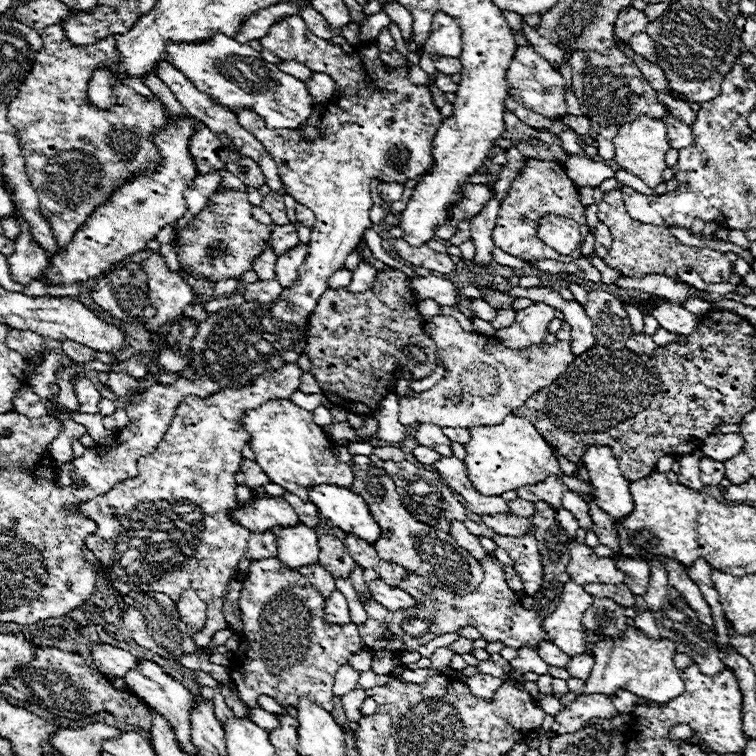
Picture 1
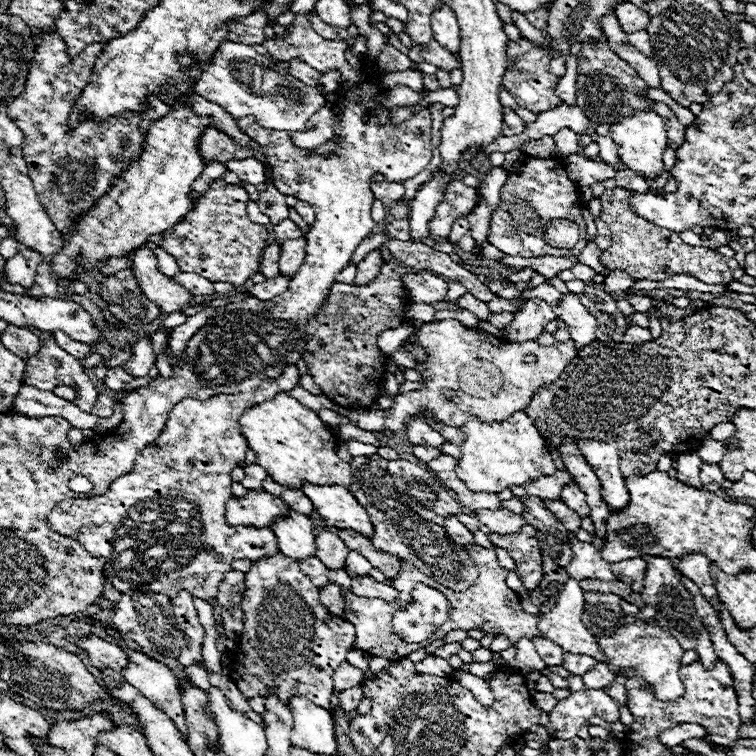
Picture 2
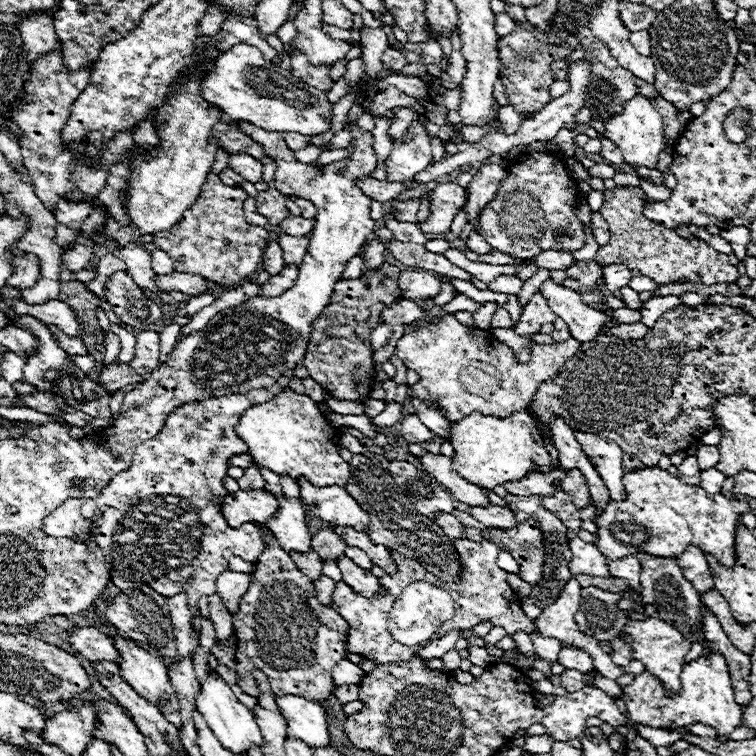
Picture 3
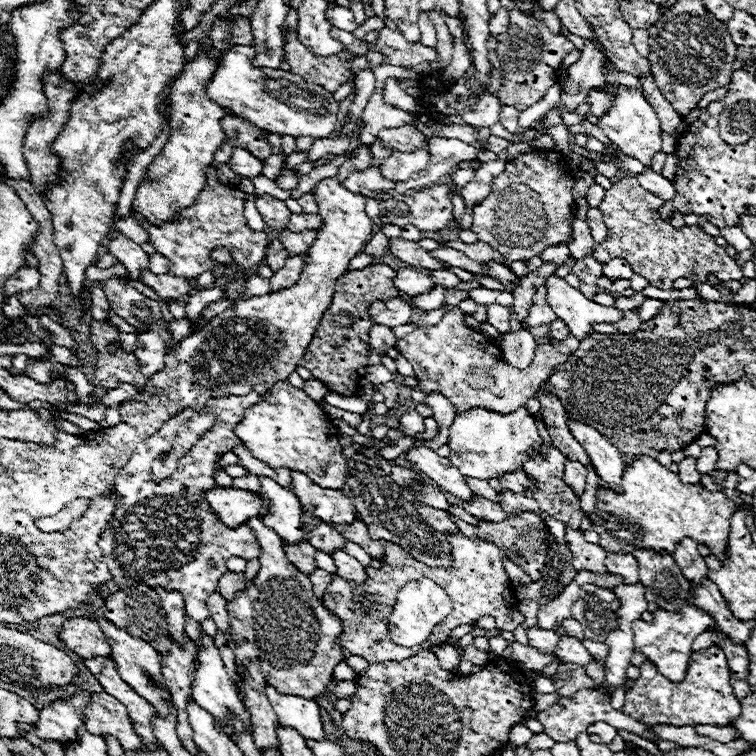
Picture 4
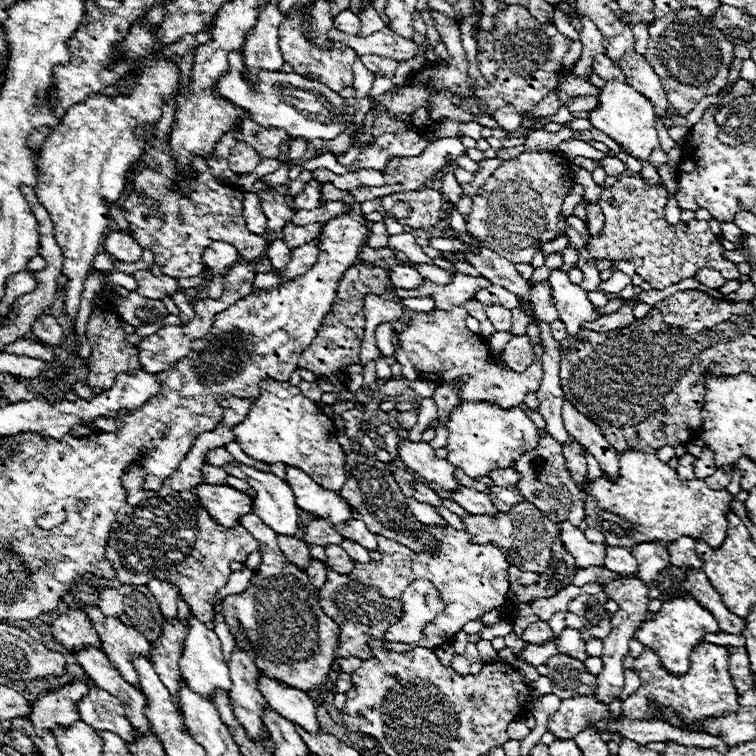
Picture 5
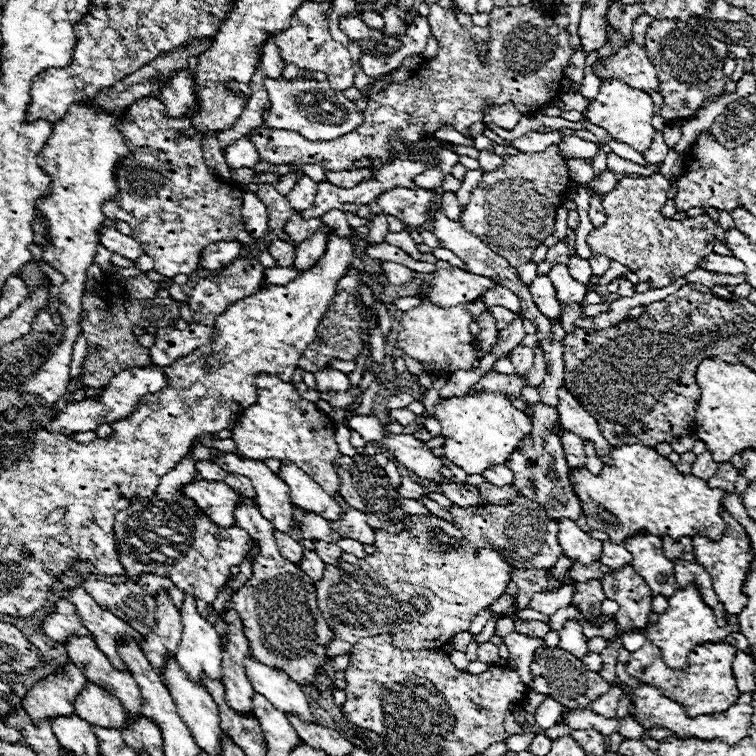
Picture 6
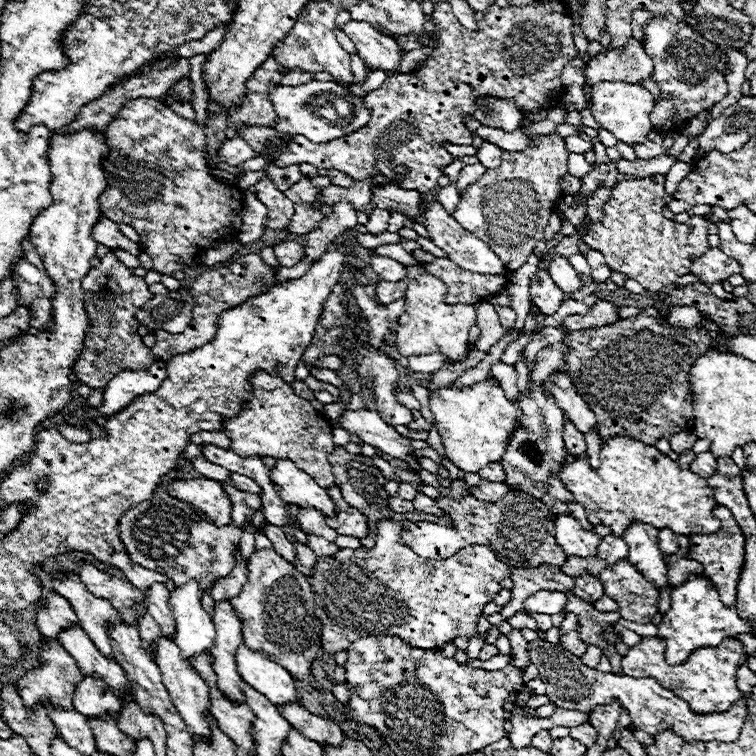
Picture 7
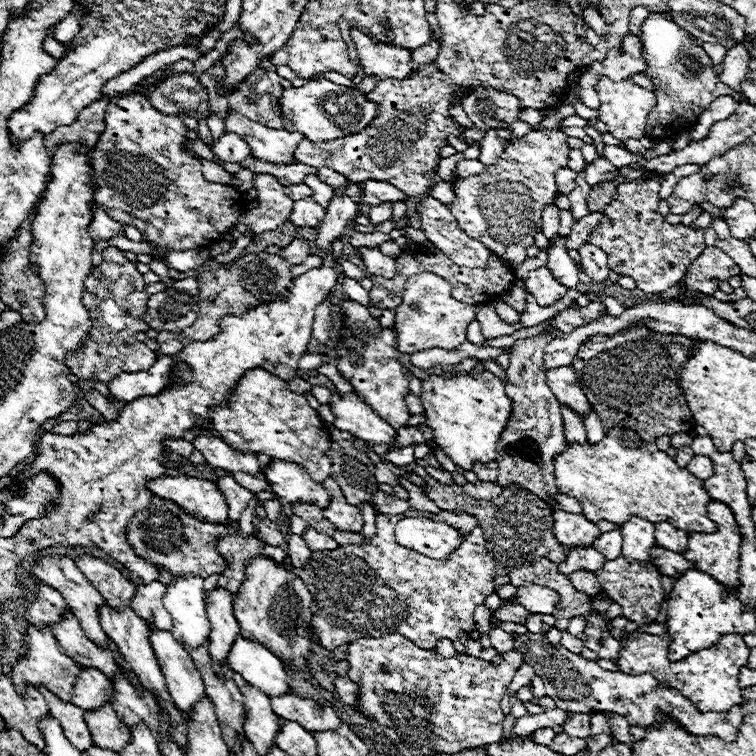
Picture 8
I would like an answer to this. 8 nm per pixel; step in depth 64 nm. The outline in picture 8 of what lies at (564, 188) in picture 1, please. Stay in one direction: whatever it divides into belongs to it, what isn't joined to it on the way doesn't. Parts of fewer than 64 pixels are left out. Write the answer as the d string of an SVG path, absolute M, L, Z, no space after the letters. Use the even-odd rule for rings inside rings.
M534 130L506 146L498 162L486 166L486 172L466 180L456 178L452 182L456 200L450 204L450 210L456 220L462 216L458 222L460 228L488 246L502 260L508 260L512 268L526 260L526 248L534 244L534 234L540 232L542 212L558 196L556 172L566 168L570 152L566 138L568 136L562 130Z

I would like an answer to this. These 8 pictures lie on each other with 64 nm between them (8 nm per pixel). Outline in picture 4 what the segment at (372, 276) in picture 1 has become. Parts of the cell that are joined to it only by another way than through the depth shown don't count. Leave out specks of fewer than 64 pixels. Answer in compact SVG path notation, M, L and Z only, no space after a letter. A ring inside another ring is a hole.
M376 230L374 236L368 240L368 244L364 246L364 252L368 256L372 256L374 260L382 258L388 252L388 238L382 234L382 230Z

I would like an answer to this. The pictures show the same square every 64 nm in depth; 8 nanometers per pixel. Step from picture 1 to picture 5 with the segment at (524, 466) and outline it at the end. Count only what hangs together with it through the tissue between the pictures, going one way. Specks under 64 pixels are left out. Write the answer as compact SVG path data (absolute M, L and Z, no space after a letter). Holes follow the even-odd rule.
M488 402L460 404L446 424L448 428L448 460L466 476L488 476L496 468L510 468L524 452L538 444L538 430L522 408L494 408Z

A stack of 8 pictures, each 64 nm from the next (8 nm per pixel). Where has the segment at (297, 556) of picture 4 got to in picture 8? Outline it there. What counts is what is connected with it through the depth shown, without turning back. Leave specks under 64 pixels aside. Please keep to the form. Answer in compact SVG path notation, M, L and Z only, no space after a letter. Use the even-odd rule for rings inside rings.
M254 518L254 528L256 528L256 532L260 532L260 536L270 544L270 546L278 546L278 548L282 548L284 552L288 550L288 542L286 542L286 538L282 536L282 532L280 532L280 528L276 526L276 524L272 524L270 520L258 520L258 518Z

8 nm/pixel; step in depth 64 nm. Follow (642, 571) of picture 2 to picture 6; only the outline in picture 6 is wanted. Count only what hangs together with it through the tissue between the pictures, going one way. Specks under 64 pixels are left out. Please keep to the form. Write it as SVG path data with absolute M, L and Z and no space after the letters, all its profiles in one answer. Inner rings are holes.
M606 540L602 546L600 562L608 568L624 568L624 564L632 564L632 554L624 548L624 544L612 544L610 540Z

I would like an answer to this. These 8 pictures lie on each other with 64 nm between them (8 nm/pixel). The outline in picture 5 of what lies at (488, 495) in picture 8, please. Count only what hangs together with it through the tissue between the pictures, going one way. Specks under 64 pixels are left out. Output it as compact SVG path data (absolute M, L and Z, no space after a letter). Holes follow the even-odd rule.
M490 486L490 490L492 490L492 494L490 494L490 498L492 498L492 502L496 504L496 508L498 510L508 510L508 508L514 508L516 504L520 504L520 502L524 502L524 496L516 490L516 488L500 488L500 486Z

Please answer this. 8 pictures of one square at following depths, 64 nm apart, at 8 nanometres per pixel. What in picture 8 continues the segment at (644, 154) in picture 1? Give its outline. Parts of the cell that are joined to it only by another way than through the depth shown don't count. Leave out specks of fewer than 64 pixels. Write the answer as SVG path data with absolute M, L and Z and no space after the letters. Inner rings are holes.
M606 76L600 78L600 82L596 84L596 94L600 98L600 108L598 108L598 118L608 126L608 132L618 138L620 142L626 142L630 138L642 140L646 134L646 120L648 114L652 110L652 106L656 104L656 96L654 92L630 82L630 80L622 80L622 82L612 82Z

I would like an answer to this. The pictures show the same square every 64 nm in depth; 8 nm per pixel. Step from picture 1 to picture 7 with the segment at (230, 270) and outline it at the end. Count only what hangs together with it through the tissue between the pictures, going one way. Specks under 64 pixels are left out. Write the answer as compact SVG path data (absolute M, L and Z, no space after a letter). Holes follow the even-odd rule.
M136 98L124 104L118 116L106 128L106 142L110 146L110 156L104 164L108 176L108 190L100 196L100 210L116 224L128 224L136 230L140 238L142 252L154 260L154 270L160 274L184 272L190 268L190 262L196 260L198 252L204 250L210 242L224 240L228 236L238 236L242 228L242 204L244 194L234 188L218 182L208 172L208 162L204 158L206 136L204 130L154 98Z

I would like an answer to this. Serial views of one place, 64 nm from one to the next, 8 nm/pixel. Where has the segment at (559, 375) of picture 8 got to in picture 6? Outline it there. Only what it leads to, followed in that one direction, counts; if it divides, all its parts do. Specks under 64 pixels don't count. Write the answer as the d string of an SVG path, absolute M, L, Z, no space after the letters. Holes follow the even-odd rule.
M562 386L558 390L558 414L562 428L568 428L570 432L576 432L582 440L588 440L596 444L596 456L600 456L602 464L608 464L608 448L612 448L600 434L600 426L596 420L578 404L578 400Z

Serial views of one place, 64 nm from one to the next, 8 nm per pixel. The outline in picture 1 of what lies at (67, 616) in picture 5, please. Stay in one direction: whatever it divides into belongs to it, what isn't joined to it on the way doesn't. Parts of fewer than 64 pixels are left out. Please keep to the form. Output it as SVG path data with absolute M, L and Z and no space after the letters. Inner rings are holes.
M94 644L92 658L96 668L106 676L120 676L124 678L132 668L136 668L138 658L132 656L124 648L116 648L110 644Z

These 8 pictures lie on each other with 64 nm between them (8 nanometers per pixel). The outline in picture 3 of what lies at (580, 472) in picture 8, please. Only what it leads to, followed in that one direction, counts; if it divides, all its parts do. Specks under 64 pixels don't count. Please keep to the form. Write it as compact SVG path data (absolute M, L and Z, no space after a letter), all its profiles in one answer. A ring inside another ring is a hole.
M644 468L638 472L628 472L624 474L622 484L626 488L626 500L622 502L610 500L602 516L596 520L598 526L596 546L600 548L600 552L604 552L606 560L618 560L620 556L632 556L636 552L676 558L680 552L684 552L684 548L696 546L704 554L712 554L726 568L732 568L732 564L736 564L736 552L734 552L736 528L738 528L738 520L746 512L750 512L750 506L746 502L726 500L722 494L708 494L700 486L684 484L678 476L672 476L660 468Z

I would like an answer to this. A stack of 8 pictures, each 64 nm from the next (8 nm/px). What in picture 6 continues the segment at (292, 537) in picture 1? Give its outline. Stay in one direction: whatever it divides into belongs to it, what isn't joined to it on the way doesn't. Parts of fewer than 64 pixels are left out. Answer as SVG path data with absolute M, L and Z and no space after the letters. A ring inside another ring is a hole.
M236 454L218 456L216 462L226 472L232 472L236 476L248 476L248 480L252 480L252 486L256 488L254 500L260 506L262 516L268 522L272 522L276 530L288 532L294 526L294 514L292 514L294 504L290 502L290 488L274 472L270 472L262 462L242 460ZM280 496L284 496L284 506Z

